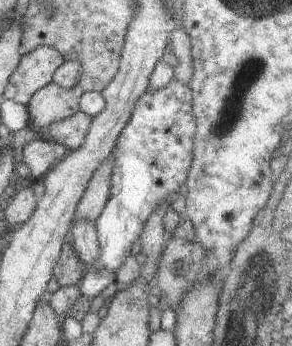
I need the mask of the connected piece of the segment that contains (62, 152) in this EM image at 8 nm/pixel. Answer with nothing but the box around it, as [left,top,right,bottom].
[23,139,70,180]

